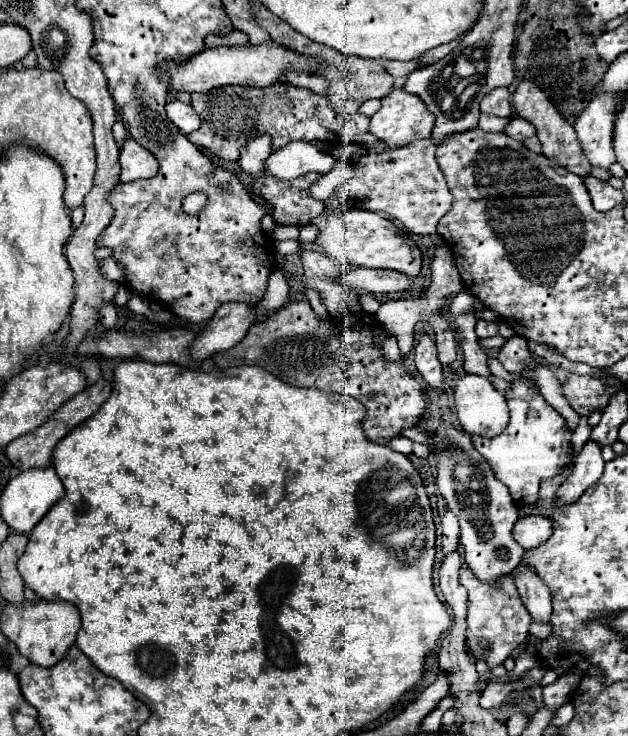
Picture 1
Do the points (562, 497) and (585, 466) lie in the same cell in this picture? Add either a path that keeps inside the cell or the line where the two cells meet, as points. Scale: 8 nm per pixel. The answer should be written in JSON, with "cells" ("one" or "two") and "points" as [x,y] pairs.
{"cells":"one","points":[[577,483]]}

